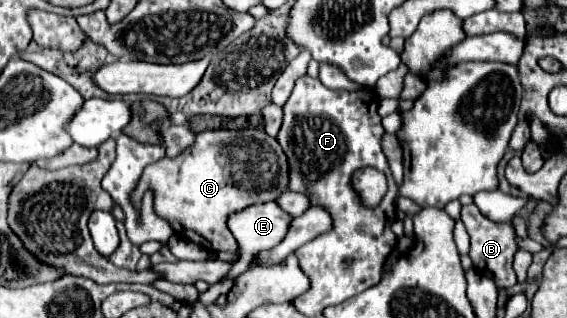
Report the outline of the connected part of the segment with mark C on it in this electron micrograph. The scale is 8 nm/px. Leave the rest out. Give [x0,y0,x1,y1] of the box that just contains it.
[143,129,287,253]

